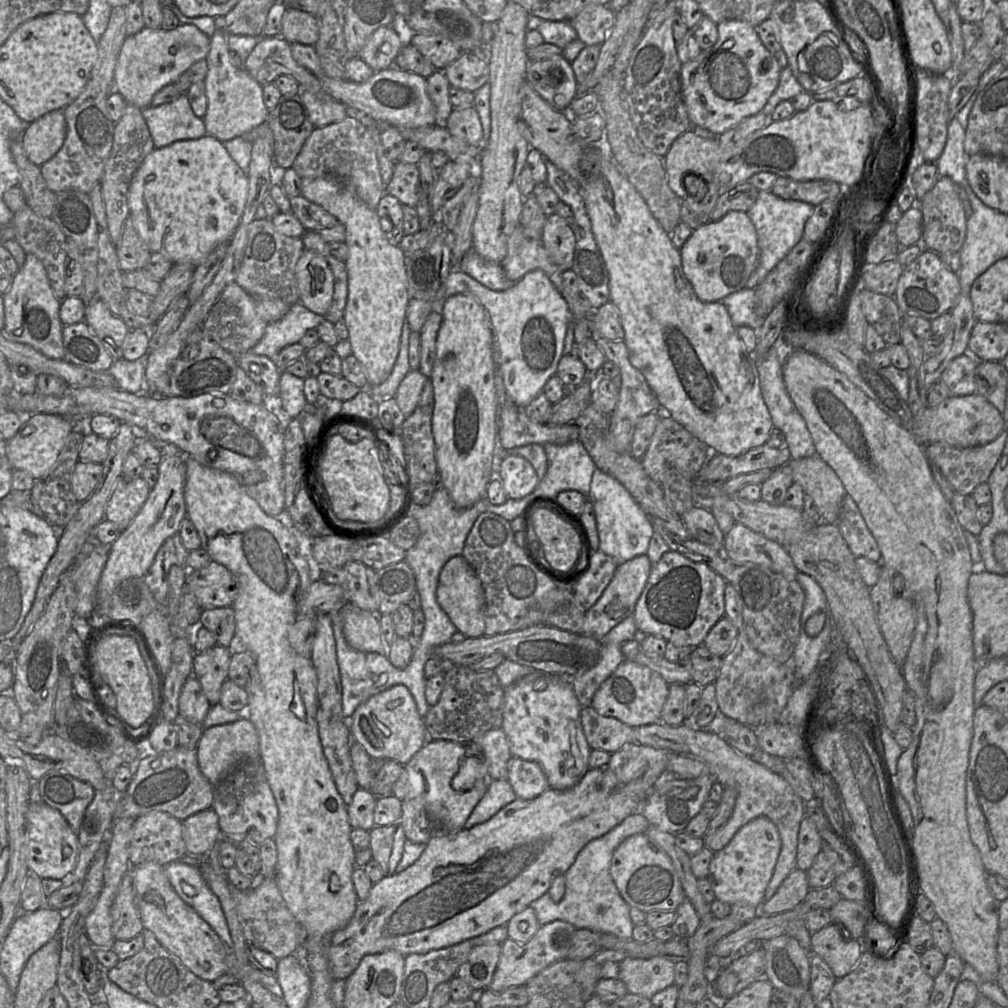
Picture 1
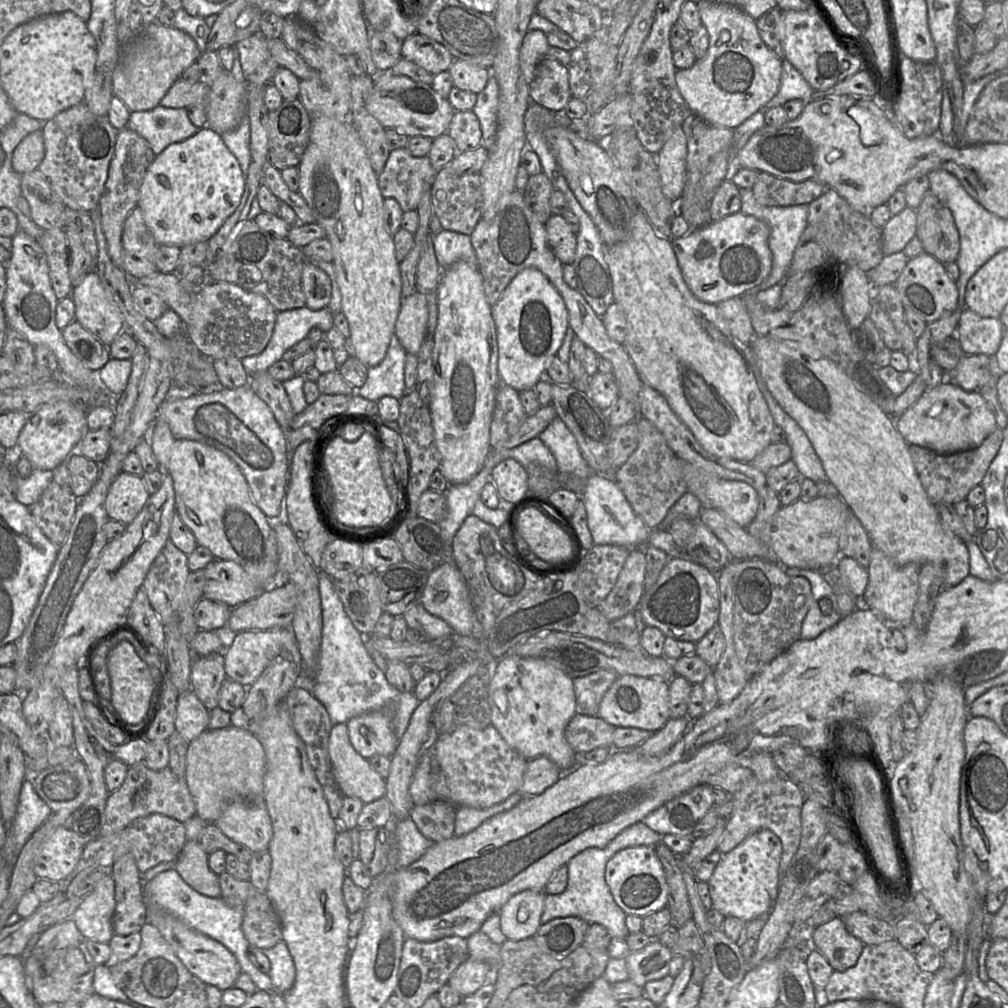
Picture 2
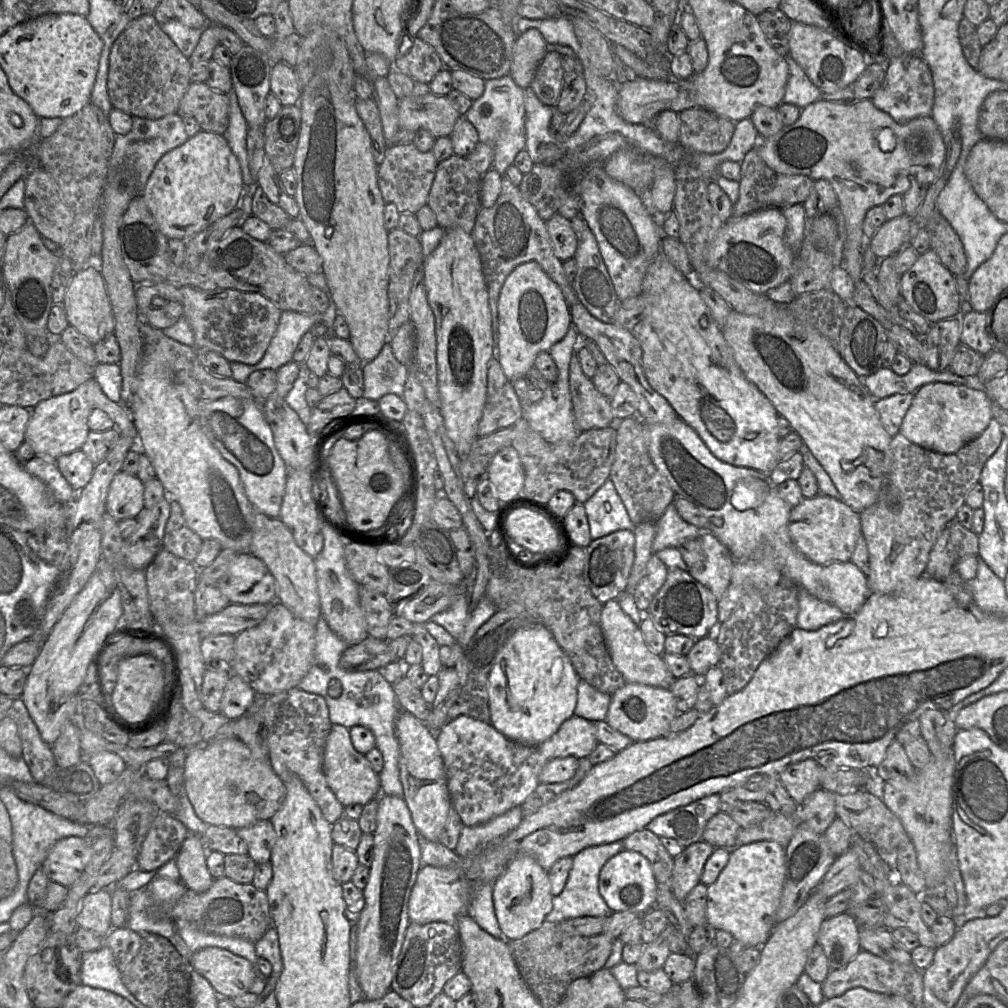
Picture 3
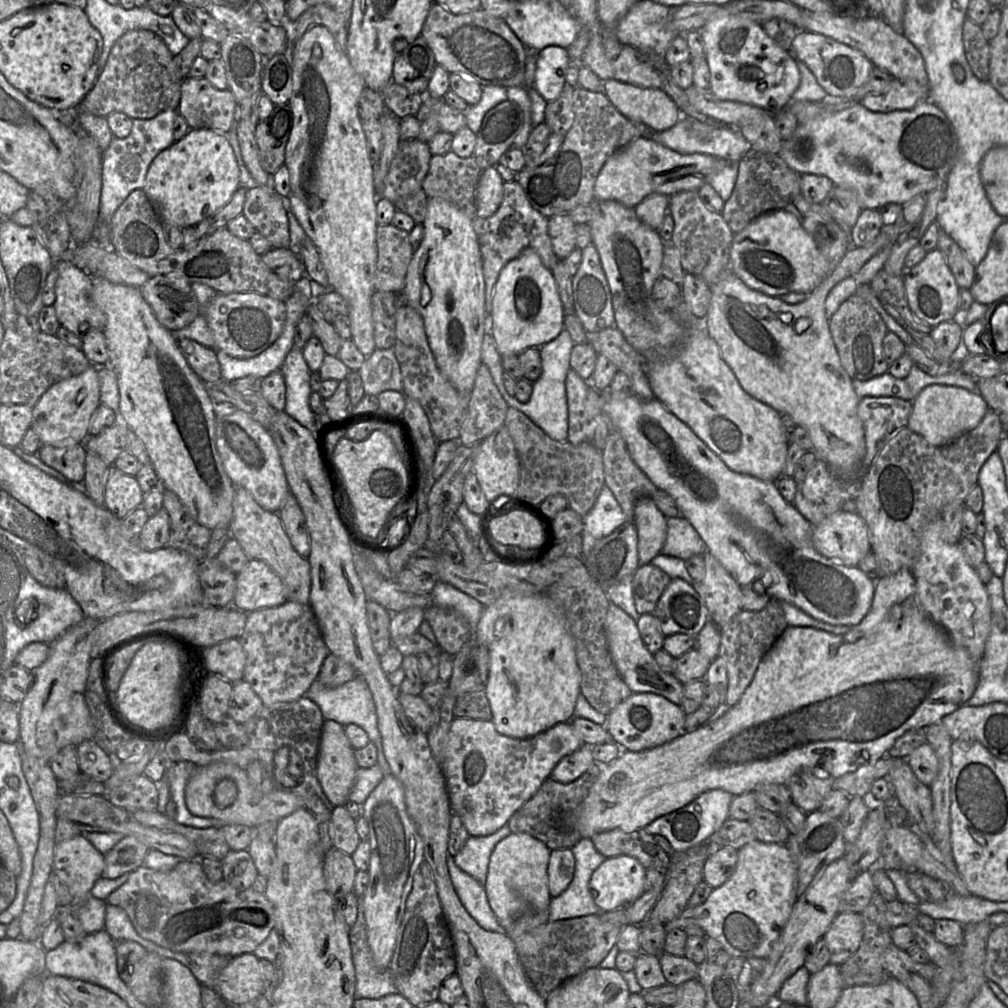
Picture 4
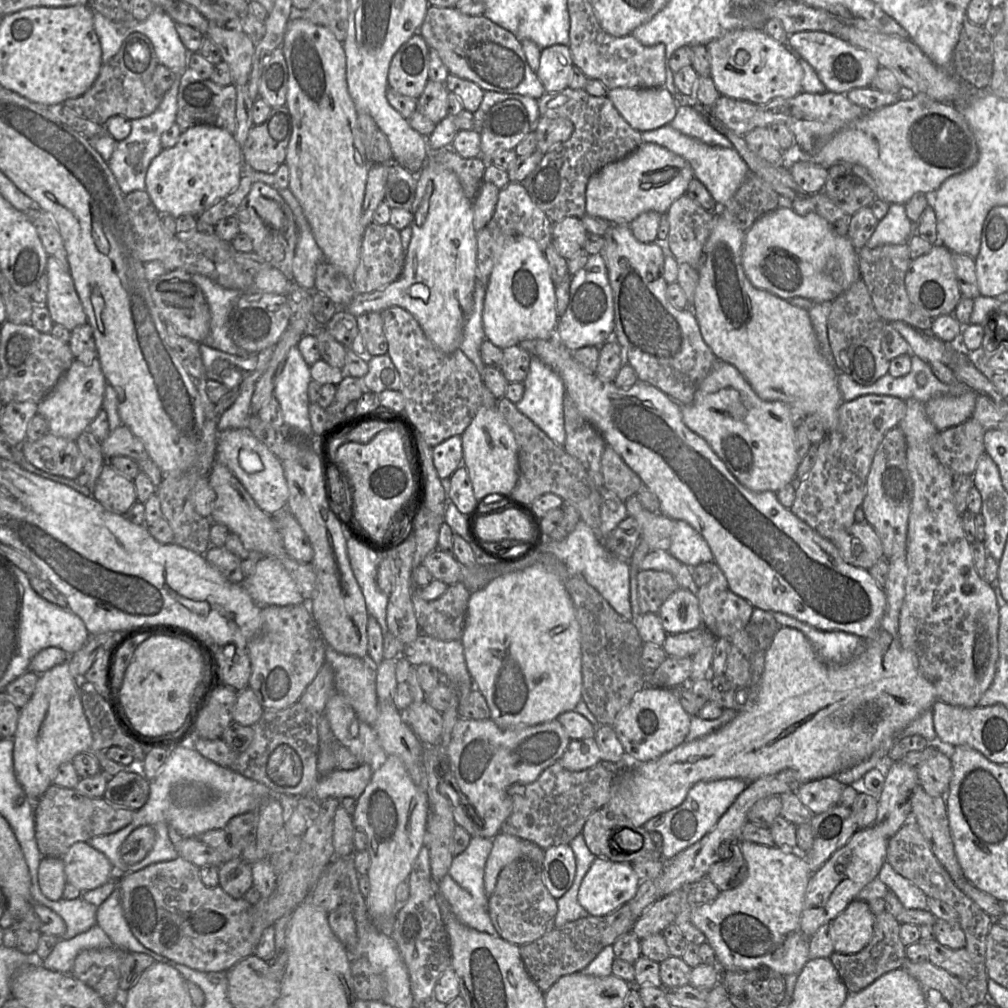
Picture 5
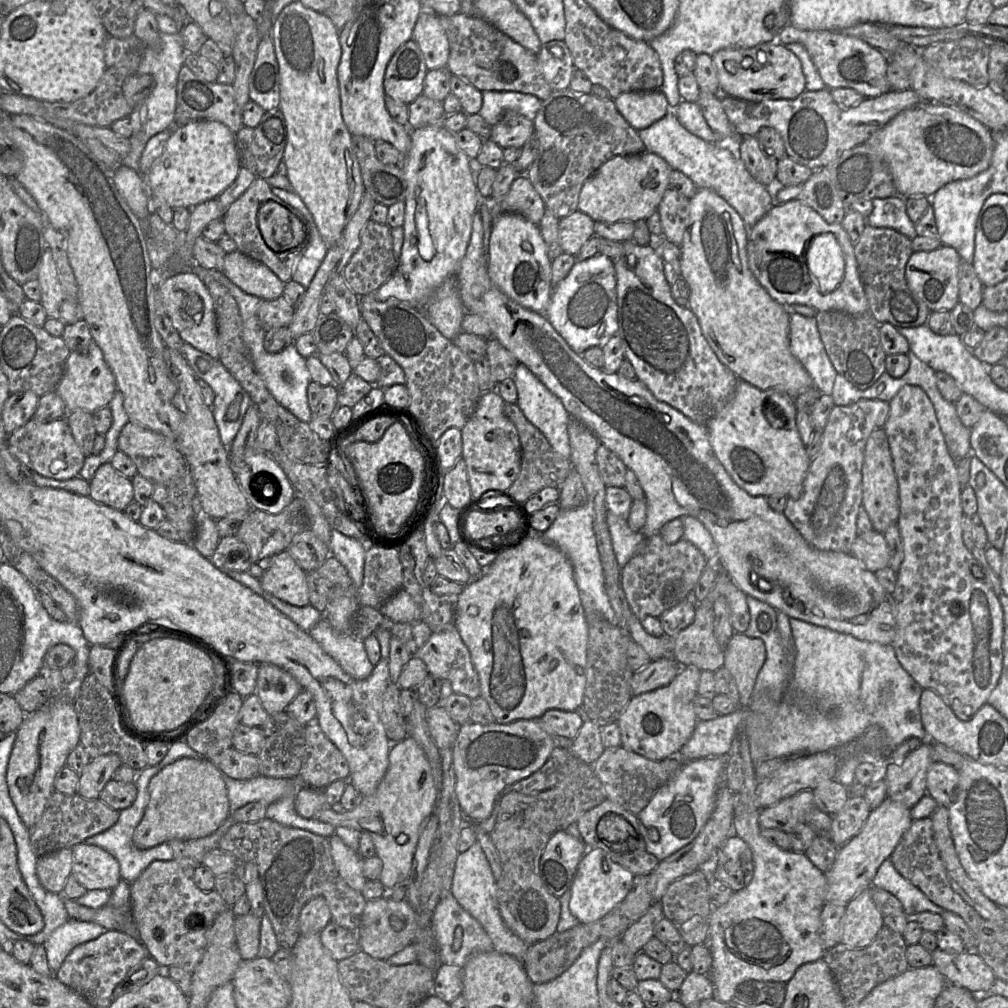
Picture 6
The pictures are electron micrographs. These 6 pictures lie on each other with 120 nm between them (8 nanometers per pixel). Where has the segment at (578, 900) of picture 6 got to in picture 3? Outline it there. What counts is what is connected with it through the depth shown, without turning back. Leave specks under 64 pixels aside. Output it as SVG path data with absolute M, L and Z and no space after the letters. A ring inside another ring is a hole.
M622 850L602 867L598 890L612 912L630 911L644 914L655 907L657 881L646 857L635 851Z

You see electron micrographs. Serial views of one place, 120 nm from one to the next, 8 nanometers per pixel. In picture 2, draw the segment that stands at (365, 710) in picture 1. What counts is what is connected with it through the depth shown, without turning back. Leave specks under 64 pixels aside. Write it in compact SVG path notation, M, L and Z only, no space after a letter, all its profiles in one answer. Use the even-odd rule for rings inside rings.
M387 709L359 715L346 725L353 748L367 760L377 755L392 757L399 745L391 712Z

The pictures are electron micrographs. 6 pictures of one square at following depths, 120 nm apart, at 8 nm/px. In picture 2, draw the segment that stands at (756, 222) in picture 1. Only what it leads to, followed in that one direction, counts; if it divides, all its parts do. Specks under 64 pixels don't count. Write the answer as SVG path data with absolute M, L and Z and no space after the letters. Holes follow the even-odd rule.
M740 188L741 208L740 211L747 215L755 216L765 222L769 229L770 235L768 239L769 248L772 253L772 268L768 277L763 280L758 286L747 292L758 293L778 283L783 283L787 276L790 263L796 245L808 225L808 204L799 204L792 206L762 206L755 200L751 188Z

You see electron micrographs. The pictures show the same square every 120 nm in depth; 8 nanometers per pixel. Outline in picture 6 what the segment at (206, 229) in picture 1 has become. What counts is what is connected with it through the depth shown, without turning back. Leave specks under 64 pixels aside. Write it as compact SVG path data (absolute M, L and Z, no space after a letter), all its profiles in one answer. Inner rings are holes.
M198 120L172 129L162 155L144 177L149 193L163 199L173 209L192 209L217 198L235 181L240 168L236 135L221 122Z

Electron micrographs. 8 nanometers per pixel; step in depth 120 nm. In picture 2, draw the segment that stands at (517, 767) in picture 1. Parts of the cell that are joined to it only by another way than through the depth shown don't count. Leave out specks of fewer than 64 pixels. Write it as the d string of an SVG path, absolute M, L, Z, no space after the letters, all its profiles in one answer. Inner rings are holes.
M548 757L528 760L520 793L524 797L537 796L553 786L562 776L562 770Z

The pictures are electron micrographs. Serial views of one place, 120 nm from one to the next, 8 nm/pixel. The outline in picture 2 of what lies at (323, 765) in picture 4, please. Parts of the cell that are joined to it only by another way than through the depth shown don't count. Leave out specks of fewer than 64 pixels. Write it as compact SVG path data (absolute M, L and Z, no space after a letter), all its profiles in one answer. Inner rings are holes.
M346 724L333 726L329 757L334 780L344 797L358 798L364 804L385 797L386 779L373 769L369 760L355 751Z

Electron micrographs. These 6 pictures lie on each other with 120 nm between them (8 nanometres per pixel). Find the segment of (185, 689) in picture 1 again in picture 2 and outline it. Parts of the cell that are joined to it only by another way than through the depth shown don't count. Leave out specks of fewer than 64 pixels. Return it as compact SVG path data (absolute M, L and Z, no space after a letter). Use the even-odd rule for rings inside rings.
M192 689L179 694L175 730L183 739L189 743L196 739L203 731L208 729L209 720L209 710Z

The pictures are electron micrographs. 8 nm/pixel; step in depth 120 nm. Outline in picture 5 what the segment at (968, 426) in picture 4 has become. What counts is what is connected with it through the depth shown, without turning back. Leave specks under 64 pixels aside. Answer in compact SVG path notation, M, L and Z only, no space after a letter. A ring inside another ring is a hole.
M968 390L960 395L938 395L924 404L929 420L938 431L957 426L972 417L977 393Z

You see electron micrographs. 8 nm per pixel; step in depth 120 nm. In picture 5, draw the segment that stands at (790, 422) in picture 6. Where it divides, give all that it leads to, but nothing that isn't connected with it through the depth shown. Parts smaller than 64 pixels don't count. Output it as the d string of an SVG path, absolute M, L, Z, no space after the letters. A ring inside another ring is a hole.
M717 360L709 374L701 382L698 389L695 392L692 402L689 404L680 405L682 412L682 418L684 424L693 432L701 436L709 444L714 453L722 460L730 473L746 488L754 492L772 491L777 492L787 484L795 481L797 469L800 461L798 459L795 449L795 428L791 423L790 407L781 401L766 401L758 397L758 395L751 388L747 380L741 375L741 373L732 365Z

